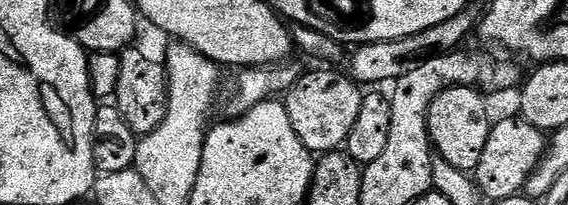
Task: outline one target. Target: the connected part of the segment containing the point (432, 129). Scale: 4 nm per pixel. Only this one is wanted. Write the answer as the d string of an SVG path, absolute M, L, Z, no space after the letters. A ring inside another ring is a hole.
M478 87L470 88L446 88L437 98L433 98L433 106L429 106L427 115L427 133L431 135L431 147L451 168L456 168L456 173L471 174L474 173L478 162L481 160L481 154L484 153L485 144L489 140L493 125L493 117L487 113L487 104L483 101L484 93Z

